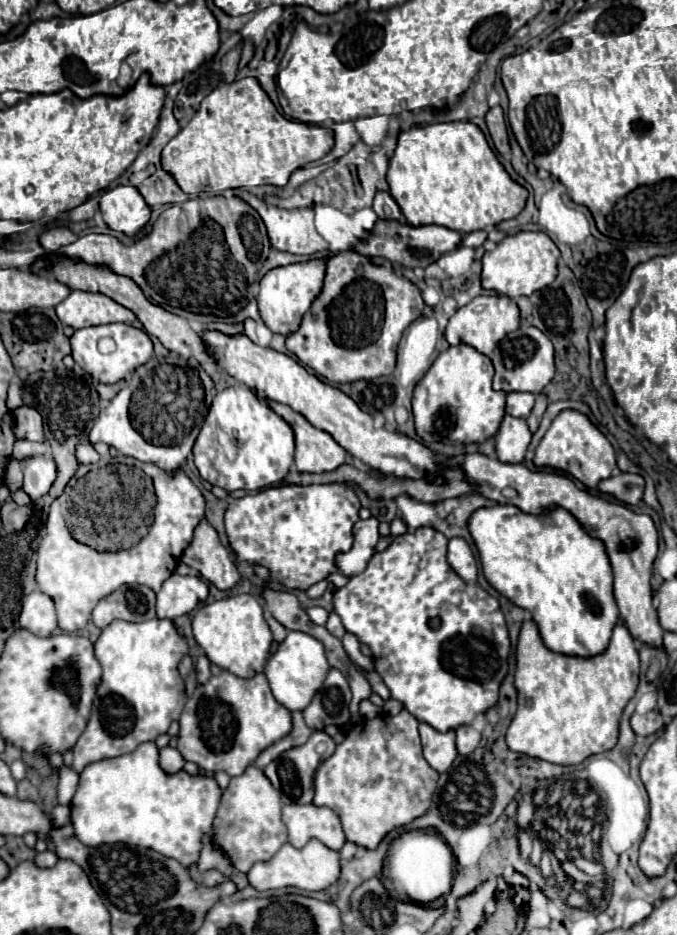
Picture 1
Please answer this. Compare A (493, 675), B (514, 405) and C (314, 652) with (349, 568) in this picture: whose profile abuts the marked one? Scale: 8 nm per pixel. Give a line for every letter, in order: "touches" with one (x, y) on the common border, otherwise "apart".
A: touches (365, 568)
B: apart
C: apart

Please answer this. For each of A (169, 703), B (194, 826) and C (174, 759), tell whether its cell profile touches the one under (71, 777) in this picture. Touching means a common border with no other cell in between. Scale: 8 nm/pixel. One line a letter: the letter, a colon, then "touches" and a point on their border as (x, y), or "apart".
A: touches (74, 769)
B: touches (75, 790)
C: apart

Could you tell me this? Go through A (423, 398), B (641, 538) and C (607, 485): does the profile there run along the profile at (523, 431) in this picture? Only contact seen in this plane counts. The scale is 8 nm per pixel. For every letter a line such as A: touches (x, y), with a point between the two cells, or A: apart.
A: touches (499, 426)
B: touches (508, 462)
C: apart

